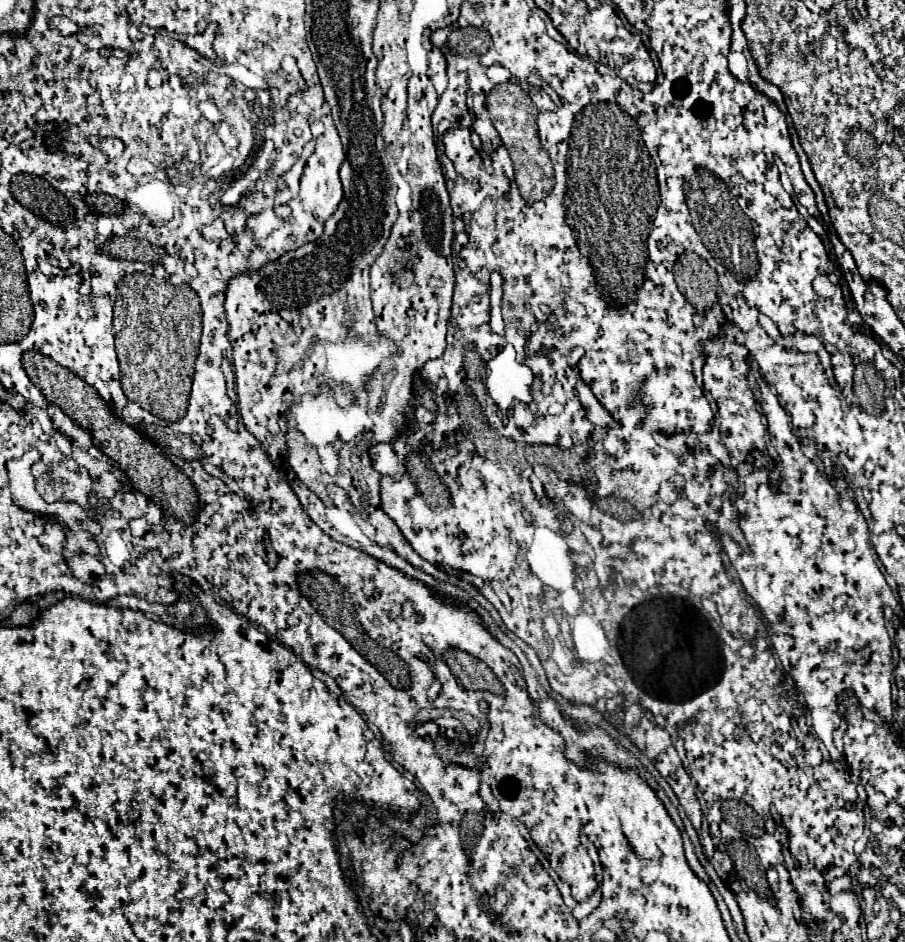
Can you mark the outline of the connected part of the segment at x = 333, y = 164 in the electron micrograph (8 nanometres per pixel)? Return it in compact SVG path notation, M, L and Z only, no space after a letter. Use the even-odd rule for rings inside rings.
M331 116L323 118L323 122L325 134L315 142L315 152L309 156L301 176L301 192L297 198L293 198L293 210L297 210L297 248L307 242L315 242L323 234L325 220L337 210L337 204L343 198L343 186L339 178L339 170L345 160L343 145Z

